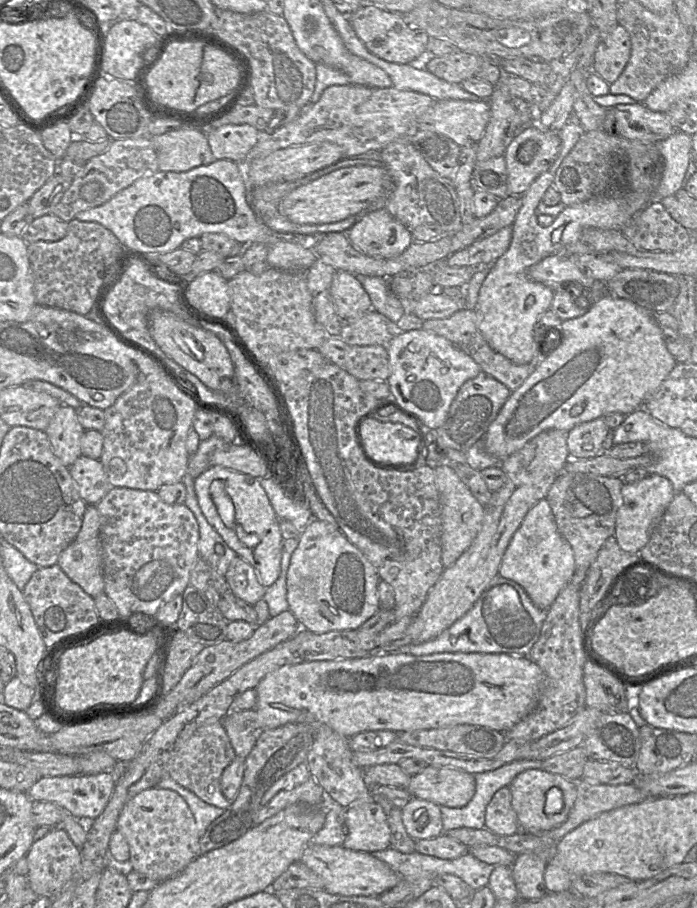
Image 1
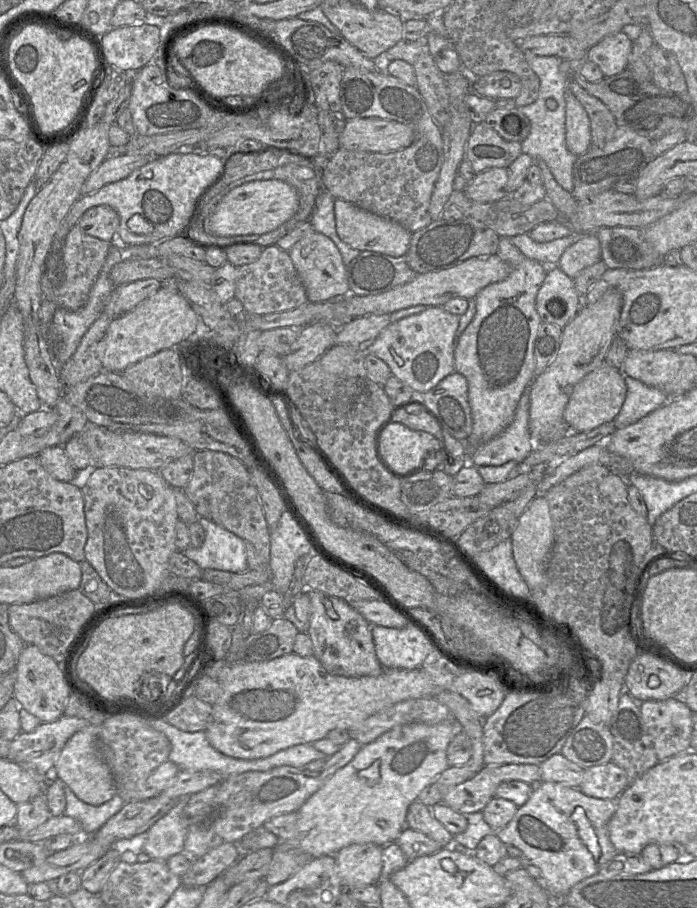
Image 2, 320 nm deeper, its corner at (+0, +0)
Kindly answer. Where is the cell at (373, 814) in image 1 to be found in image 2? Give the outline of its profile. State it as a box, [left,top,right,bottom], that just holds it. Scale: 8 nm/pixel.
[335,843,382,891]

